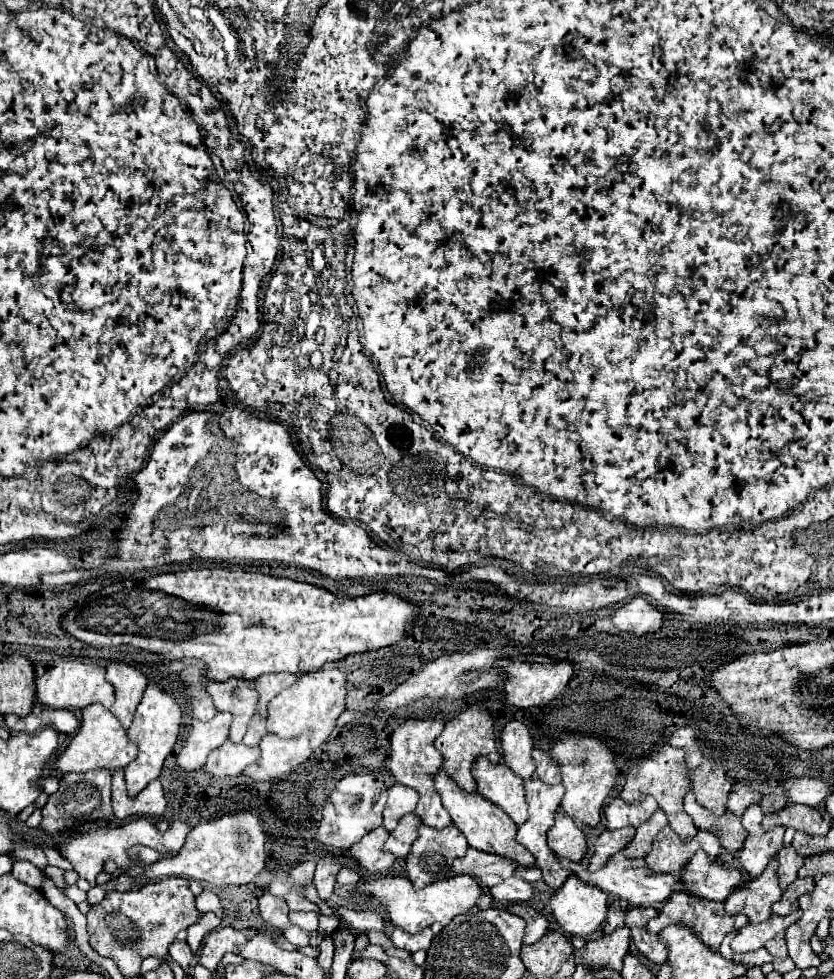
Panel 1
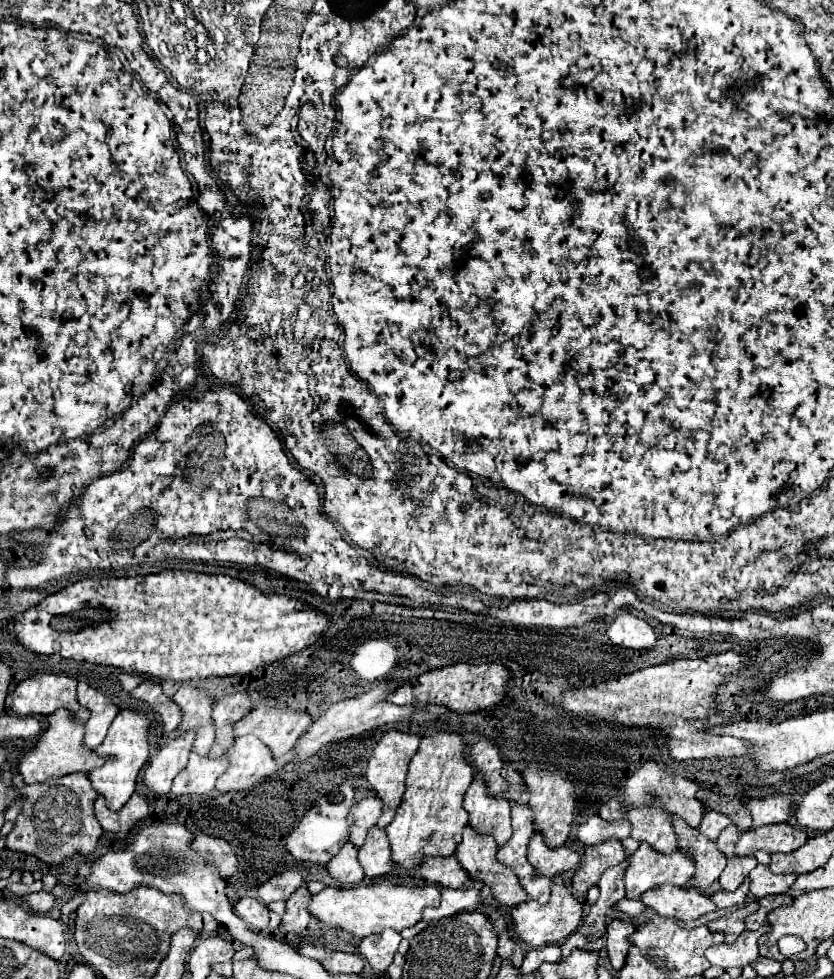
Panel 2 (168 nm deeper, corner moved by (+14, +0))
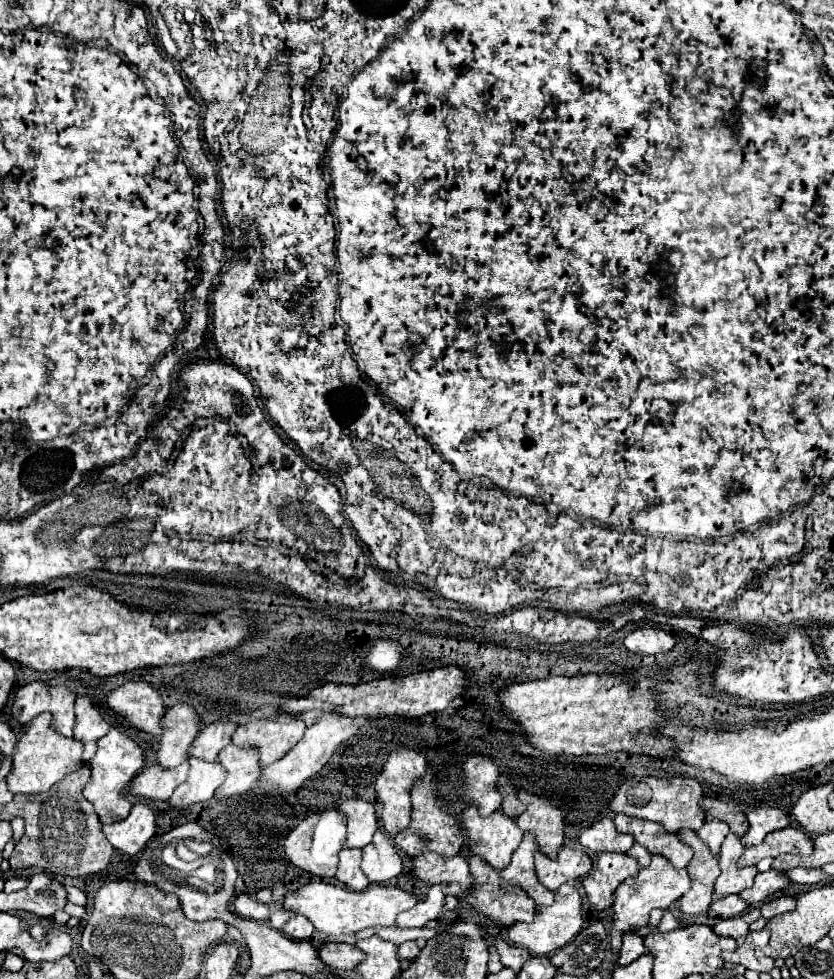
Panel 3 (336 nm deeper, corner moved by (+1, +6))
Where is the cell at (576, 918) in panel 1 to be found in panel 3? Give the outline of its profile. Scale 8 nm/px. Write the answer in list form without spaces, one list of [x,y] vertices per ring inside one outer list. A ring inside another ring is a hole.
[[[563,884],[555,892],[555,902],[545,908],[537,908],[535,920],[531,924],[513,924],[509,928],[509,940],[517,946],[527,948],[531,954],[539,956],[551,956],[557,948],[565,946],[571,938],[577,936],[577,932],[583,928],[585,916],[583,916],[583,900],[573,884]]]

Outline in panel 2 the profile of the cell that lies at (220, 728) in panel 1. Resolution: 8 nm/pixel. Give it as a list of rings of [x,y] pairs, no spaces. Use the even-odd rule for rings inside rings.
[[[182,734],[178,738],[170,738],[170,742],[150,758],[148,768],[144,770],[144,784],[154,792],[154,796],[164,796],[170,792],[174,776],[184,770],[188,762],[188,754],[194,742],[194,734]]]

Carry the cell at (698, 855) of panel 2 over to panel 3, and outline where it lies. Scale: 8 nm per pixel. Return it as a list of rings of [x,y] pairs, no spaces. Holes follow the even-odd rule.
[[[683,828],[677,832],[677,836],[687,842],[693,848],[693,858],[687,864],[689,876],[691,876],[691,890],[681,896],[679,910],[681,918],[695,918],[699,914],[705,914],[709,904],[713,902],[713,880],[721,874],[721,868],[717,868],[717,856],[705,848],[705,842],[689,828]]]

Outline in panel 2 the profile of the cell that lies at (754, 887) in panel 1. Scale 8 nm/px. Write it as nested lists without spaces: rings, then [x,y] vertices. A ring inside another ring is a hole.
[[[752,902],[748,904],[746,908],[740,908],[736,912],[732,912],[730,916],[724,916],[720,920],[714,920],[708,924],[708,930],[710,932],[722,932],[726,936],[726,942],[732,944],[742,932],[744,932],[744,918],[748,914],[754,914],[758,910],[758,902]]]

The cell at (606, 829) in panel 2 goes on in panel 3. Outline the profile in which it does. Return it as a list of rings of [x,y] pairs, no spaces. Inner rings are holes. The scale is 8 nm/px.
[[[603,818],[599,822],[595,822],[591,828],[587,828],[581,836],[579,842],[583,848],[591,850],[591,852],[627,852],[633,844],[633,836],[617,832],[615,824],[611,818]]]

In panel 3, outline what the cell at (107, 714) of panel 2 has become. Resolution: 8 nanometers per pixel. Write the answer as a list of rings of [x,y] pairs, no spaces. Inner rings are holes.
[[[79,696],[75,702],[75,714],[77,714],[77,724],[75,724],[75,738],[85,744],[83,760],[89,762],[95,756],[97,750],[97,740],[103,738],[111,722],[101,714],[99,706],[91,696]]]

